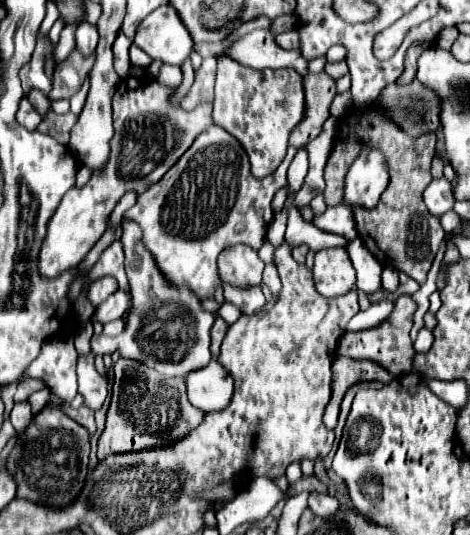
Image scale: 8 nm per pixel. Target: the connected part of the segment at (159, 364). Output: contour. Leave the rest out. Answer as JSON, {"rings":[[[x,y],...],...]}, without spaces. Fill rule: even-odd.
{"rings":[[[123,222],[121,242],[125,248],[125,270],[131,286],[133,308],[129,312],[125,330],[113,338],[105,334],[95,334],[91,338],[91,350],[99,356],[113,354],[117,350],[121,358],[143,362],[145,366],[157,370],[167,378],[187,376],[189,372],[209,364],[209,332],[213,326],[213,316],[203,310],[201,300],[187,284],[169,284],[169,280],[161,276],[153,254],[145,248],[141,240],[141,228],[135,222]],[[153,346],[155,354],[149,354],[149,348]]]}

